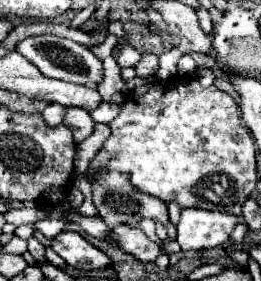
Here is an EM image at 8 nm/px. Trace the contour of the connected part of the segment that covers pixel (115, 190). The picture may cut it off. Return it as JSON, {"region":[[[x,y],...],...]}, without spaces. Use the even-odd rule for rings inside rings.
{"region":[[[105,171],[105,173],[99,173],[99,177],[95,179],[95,183],[91,185],[93,187],[93,203],[99,211],[99,217],[111,227],[111,225],[117,225],[117,223],[127,223],[127,225],[135,225],[137,221],[141,221],[143,217],[149,217],[149,219],[159,219],[161,223],[167,223],[169,221],[169,215],[167,215],[167,205],[163,201],[157,201],[155,197],[149,197],[141,191],[137,191],[129,177],[123,175],[123,173],[115,173],[115,171]]]}

